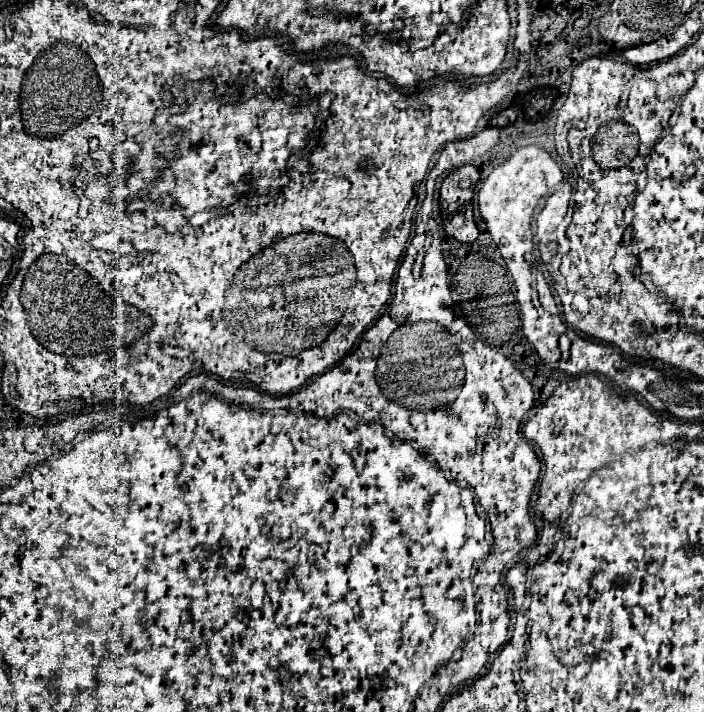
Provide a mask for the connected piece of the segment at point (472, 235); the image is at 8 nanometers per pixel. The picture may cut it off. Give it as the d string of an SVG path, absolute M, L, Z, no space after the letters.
M472 206L462 208L466 212L462 214L444 214L444 230L448 236L452 236L458 242L474 242L480 234L476 220L472 216Z

